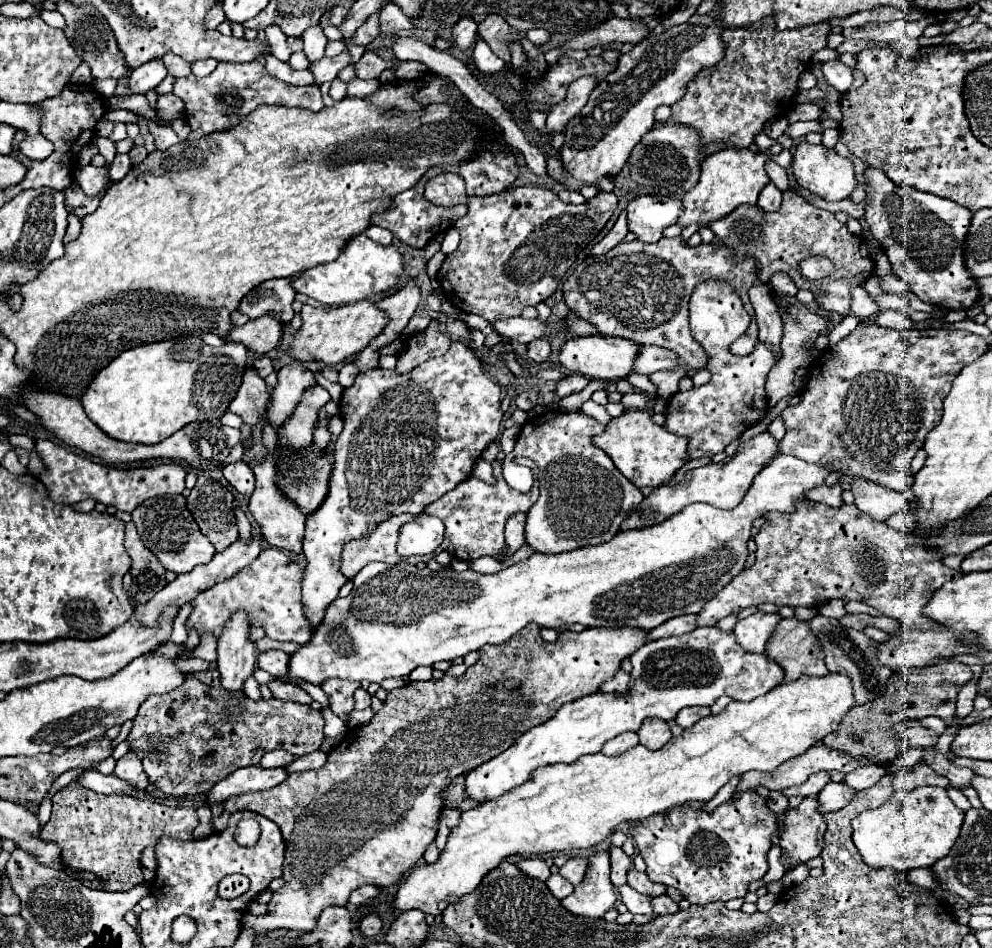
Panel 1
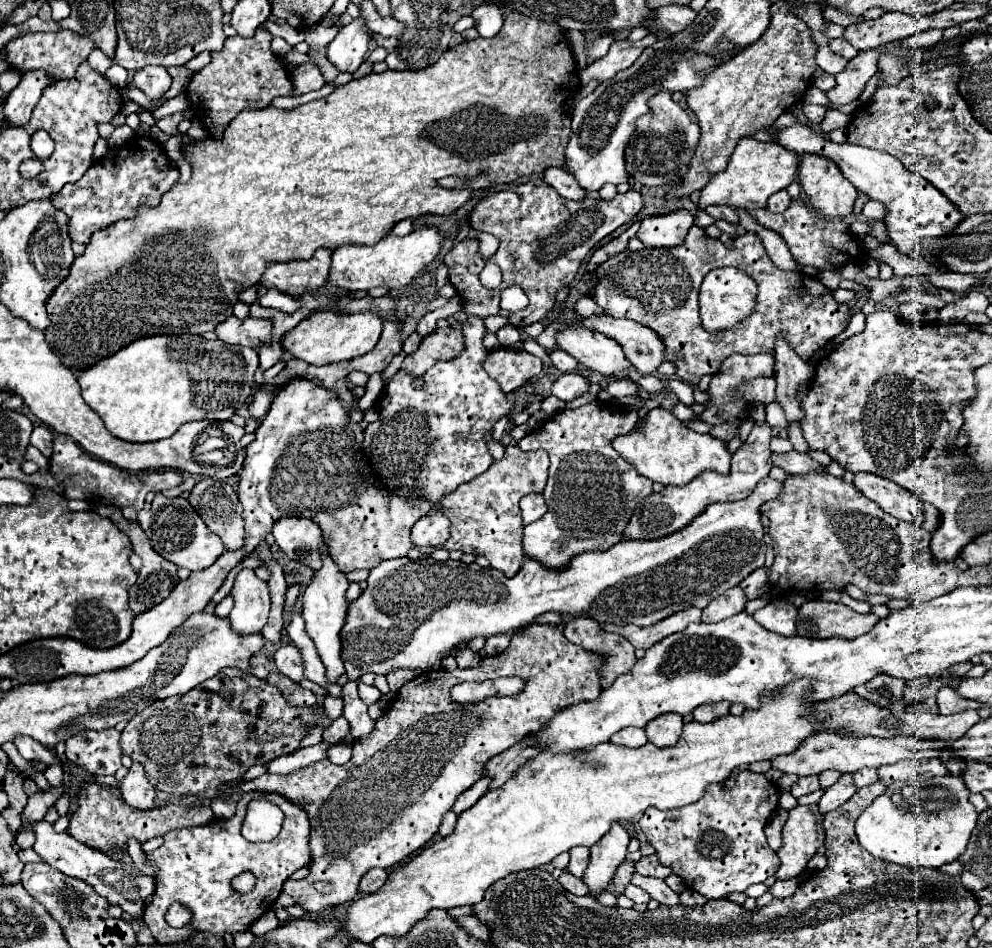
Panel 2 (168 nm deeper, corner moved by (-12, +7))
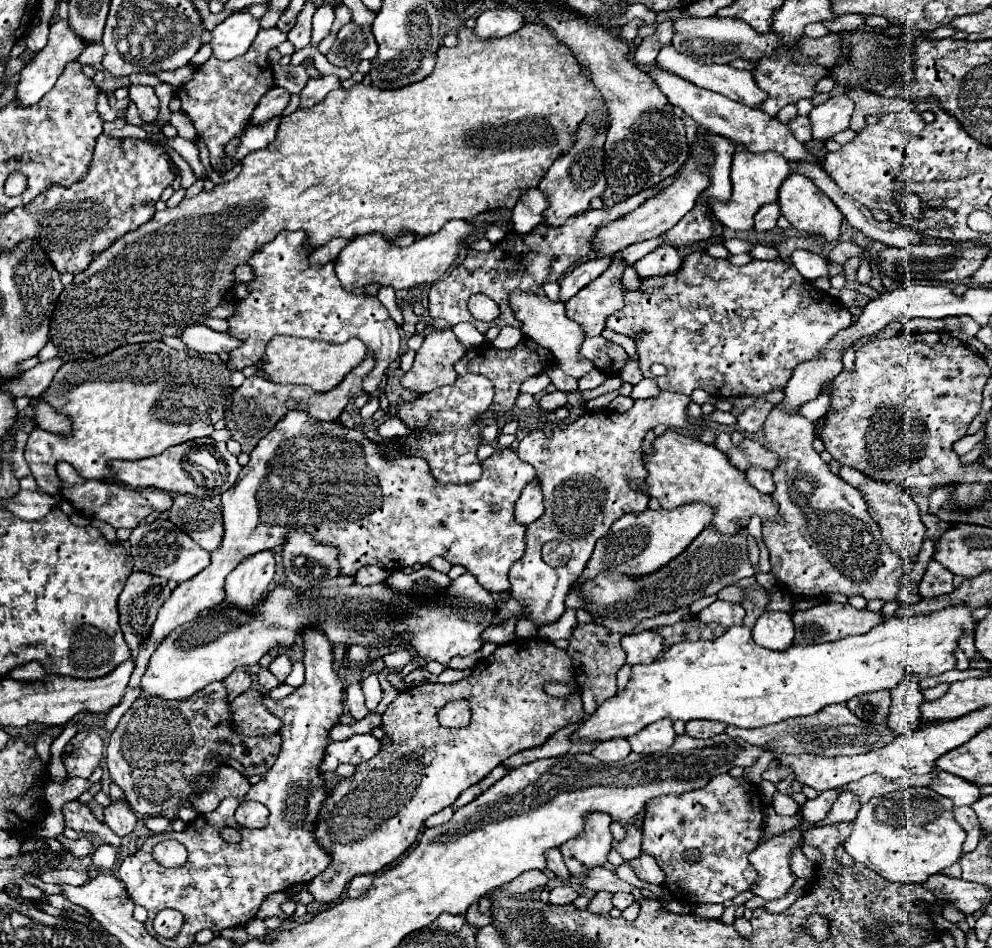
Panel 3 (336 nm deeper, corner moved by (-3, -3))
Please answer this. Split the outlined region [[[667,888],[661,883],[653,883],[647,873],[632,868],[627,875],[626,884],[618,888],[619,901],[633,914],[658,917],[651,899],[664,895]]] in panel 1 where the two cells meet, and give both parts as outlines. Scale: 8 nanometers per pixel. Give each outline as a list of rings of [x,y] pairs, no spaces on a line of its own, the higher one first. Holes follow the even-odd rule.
[[[632,868],[627,875],[626,885],[635,889],[638,893],[647,895],[648,897],[660,897],[665,894],[667,886],[661,883],[653,883],[645,872],[636,871]]]
[[[622,885],[618,888],[619,901],[623,902],[627,906],[627,910],[633,914],[648,915],[649,917],[658,917],[651,897],[643,895],[629,887],[629,885]]]

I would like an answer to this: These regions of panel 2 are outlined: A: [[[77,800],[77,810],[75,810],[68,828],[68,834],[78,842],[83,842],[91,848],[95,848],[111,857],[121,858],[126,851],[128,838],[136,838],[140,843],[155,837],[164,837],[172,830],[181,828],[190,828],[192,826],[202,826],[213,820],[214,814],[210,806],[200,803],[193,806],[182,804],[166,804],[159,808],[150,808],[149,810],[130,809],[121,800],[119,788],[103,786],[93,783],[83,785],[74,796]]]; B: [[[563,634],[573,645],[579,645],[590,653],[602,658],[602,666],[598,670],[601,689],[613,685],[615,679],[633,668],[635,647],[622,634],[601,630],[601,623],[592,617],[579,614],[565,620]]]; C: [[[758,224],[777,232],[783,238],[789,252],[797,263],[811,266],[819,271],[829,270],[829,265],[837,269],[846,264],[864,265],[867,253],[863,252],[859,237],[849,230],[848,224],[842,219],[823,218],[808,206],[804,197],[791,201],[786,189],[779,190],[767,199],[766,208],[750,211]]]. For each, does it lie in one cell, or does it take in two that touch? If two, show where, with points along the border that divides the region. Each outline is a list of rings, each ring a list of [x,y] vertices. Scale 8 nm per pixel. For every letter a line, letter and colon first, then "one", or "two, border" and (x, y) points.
A: one
B: one
C: two, border (792, 201), (783, 211), (779, 212), (772, 212), (766, 206)

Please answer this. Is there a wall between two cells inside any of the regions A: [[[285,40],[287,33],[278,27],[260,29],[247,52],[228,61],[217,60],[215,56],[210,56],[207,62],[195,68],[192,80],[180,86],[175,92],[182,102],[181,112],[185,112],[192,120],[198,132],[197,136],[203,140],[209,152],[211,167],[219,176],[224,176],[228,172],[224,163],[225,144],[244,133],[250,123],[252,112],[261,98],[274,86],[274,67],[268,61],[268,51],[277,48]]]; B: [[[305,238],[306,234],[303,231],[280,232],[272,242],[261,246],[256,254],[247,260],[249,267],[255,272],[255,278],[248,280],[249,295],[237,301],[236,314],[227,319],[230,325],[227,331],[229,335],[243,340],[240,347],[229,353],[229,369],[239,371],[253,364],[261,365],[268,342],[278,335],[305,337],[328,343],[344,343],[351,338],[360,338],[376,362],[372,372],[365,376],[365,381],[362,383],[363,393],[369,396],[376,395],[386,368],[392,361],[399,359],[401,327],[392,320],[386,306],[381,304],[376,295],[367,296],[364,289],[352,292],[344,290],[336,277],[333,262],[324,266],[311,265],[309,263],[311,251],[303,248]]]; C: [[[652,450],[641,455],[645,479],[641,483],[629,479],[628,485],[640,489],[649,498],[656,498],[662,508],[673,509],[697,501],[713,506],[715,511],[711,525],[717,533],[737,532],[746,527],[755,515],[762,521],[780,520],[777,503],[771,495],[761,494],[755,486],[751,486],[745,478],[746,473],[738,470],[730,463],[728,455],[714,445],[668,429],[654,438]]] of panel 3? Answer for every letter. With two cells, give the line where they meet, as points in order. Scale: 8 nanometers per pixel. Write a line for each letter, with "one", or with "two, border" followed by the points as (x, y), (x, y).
A: one
B: one
C: one

